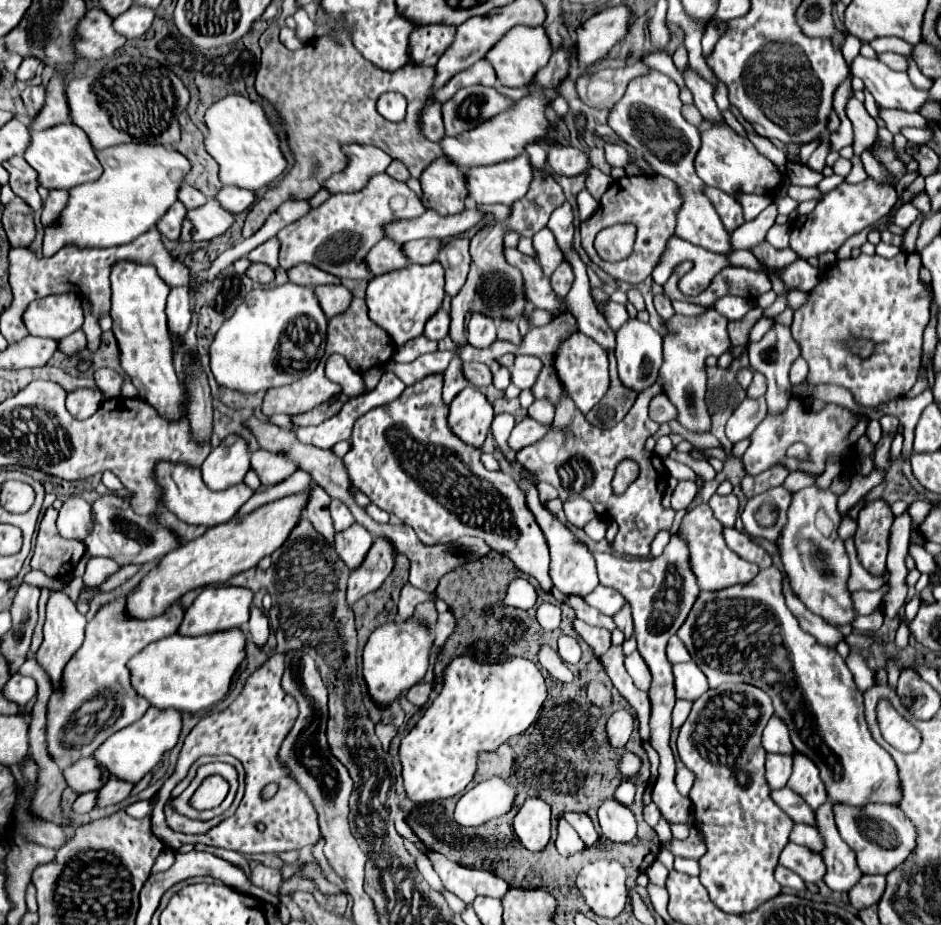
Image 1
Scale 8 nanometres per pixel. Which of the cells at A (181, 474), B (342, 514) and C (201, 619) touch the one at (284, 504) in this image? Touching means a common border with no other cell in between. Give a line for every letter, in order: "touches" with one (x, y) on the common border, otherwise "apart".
A: touches (222, 522)
B: apart
C: touches (215, 584)

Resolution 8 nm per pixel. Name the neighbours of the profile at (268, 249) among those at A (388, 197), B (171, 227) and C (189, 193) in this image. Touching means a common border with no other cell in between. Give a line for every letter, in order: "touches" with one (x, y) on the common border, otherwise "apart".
A: touches (278, 249)
B: apart
C: apart

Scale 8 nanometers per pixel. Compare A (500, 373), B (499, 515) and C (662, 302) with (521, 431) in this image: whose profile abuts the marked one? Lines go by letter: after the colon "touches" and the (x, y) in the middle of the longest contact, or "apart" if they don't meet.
A: apart
B: apart
C: apart

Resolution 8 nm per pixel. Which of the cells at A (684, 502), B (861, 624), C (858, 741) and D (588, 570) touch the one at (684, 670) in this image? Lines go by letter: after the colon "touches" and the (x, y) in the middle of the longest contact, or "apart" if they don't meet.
A: apart
B: apart
C: touches (701, 672)
D: apart

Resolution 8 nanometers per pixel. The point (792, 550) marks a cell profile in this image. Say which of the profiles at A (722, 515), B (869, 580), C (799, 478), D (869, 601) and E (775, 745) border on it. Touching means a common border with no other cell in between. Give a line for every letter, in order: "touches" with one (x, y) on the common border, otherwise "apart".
A: apart
B: touches (849, 567)
C: touches (803, 488)
D: touches (852, 605)
E: apart

